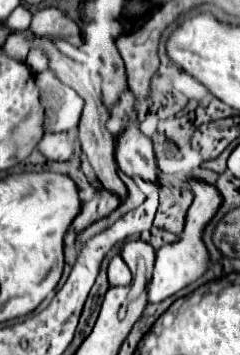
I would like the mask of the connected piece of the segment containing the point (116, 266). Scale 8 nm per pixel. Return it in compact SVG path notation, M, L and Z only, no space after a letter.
M113 256L113 260L109 262L109 268L107 268L107 274L109 274L111 286L127 286L131 282L131 272L119 256Z

